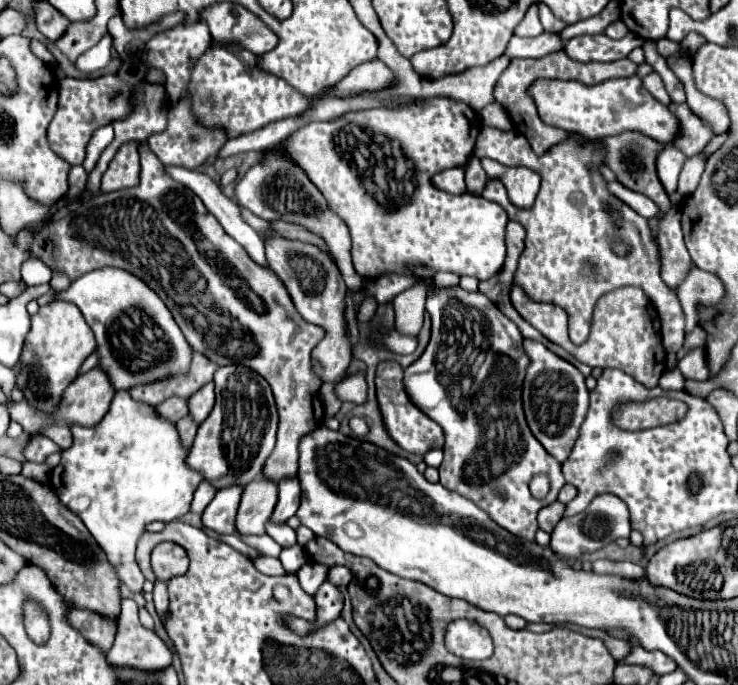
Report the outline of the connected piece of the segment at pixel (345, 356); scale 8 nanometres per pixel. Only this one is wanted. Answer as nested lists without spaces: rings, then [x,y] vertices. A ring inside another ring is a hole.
[[[241,210],[245,222],[265,236],[265,256],[271,270],[283,280],[287,286],[297,312],[301,316],[315,324],[325,328],[325,340],[331,342],[331,350],[315,350],[313,352],[313,368],[325,382],[339,382],[341,376],[347,372],[351,362],[351,342],[347,336],[347,322],[345,322],[345,298],[347,298],[347,286],[341,278],[339,268],[331,260],[327,252],[321,252],[315,244],[305,244],[301,240],[289,240],[285,236],[277,236],[269,230],[269,222],[251,214],[249,210]]]

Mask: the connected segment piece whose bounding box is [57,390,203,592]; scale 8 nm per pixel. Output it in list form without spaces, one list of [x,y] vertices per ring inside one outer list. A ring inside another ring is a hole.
[[[127,390],[115,392],[111,408],[99,424],[95,424],[93,428],[73,424],[71,432],[73,446],[65,450],[61,458],[63,486],[57,490],[59,500],[83,520],[87,530],[105,550],[109,562],[117,568],[117,574],[121,576],[123,584],[127,584],[133,592],[141,592],[145,578],[135,562],[135,546],[141,534],[145,532],[145,524],[155,520],[169,524],[185,516],[191,510],[197,486],[203,482],[201,474],[193,472],[185,464],[189,448],[181,446],[181,438],[175,424],[165,420],[163,416],[157,416],[157,410],[153,406],[133,400]]]

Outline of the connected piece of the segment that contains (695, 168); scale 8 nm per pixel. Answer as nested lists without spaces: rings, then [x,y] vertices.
[[[697,154],[693,158],[687,158],[681,174],[679,174],[679,192],[683,196],[691,196],[699,184],[699,178],[703,174],[703,168],[705,168],[705,160]]]

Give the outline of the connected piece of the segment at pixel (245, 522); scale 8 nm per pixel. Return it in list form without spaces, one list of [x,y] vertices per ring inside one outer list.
[[[259,476],[253,484],[247,484],[241,496],[237,512],[239,534],[265,534],[265,524],[273,514],[277,502],[277,484]]]

